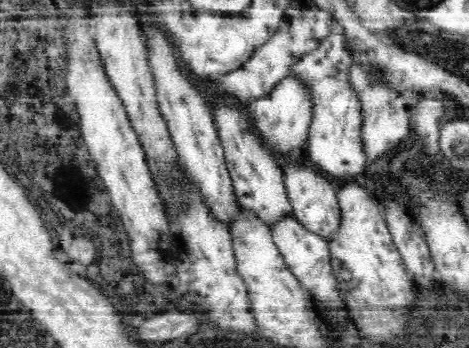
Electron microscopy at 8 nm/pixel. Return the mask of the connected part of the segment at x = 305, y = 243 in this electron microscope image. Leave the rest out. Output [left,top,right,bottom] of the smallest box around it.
[270,214,348,326]

